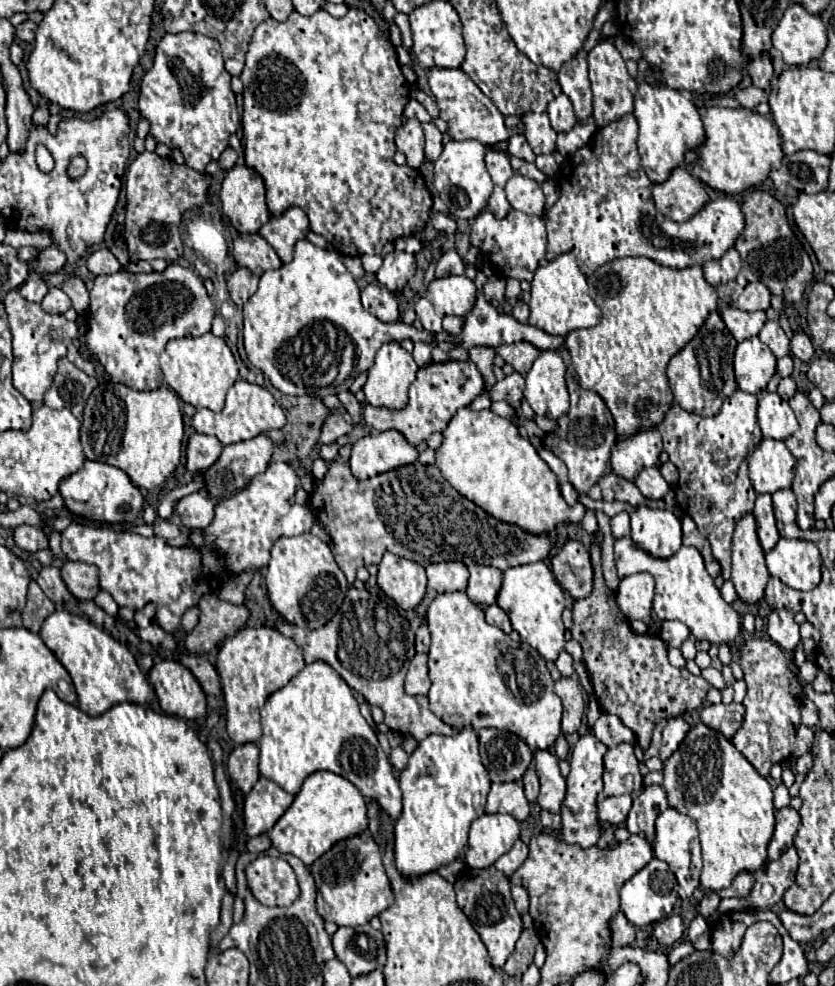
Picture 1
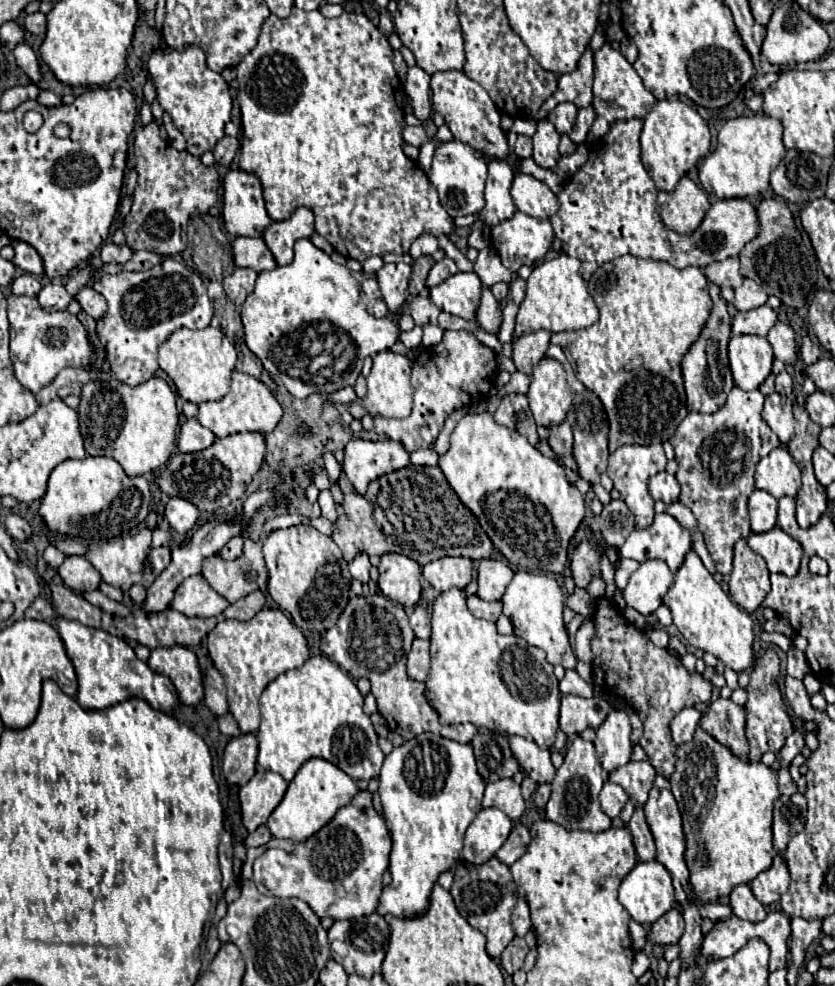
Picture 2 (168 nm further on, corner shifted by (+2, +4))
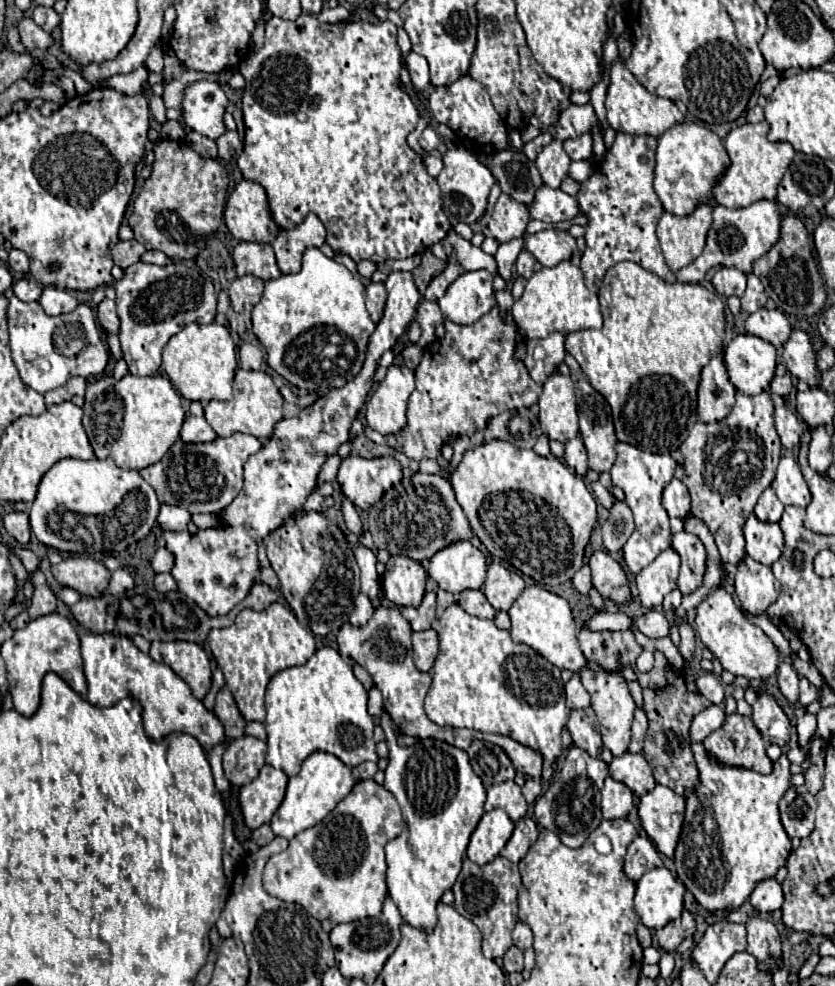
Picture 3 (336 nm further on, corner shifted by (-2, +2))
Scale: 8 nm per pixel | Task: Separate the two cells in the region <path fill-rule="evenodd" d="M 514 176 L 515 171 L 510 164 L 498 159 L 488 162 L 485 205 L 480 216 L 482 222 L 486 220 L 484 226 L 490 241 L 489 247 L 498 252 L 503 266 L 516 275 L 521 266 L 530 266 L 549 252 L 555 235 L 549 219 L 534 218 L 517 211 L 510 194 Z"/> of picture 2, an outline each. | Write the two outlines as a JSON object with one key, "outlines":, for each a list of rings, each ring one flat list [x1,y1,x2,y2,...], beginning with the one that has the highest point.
{"outlines":[[[498,159,488,162,485,205,480,213,482,222,486,220,484,226,489,227,508,220,517,212,510,194,514,176,515,171,510,164]],[[519,211,514,212,508,220,502,220,485,229,490,241,489,247,498,252,503,266,506,266,514,275,521,266,530,266,533,262,541,260,551,249,552,240,555,239,549,219,534,218]]]}

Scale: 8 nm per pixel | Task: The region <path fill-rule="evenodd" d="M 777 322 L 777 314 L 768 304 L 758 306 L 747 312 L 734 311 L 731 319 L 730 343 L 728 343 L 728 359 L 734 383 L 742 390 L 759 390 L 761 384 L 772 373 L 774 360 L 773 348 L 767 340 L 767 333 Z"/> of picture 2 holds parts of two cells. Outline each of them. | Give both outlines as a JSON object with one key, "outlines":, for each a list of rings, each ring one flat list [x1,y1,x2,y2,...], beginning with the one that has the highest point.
{"outlines":[[[768,304,747,312,734,311,731,319,732,335,756,335,767,337,777,322,777,314]],[[733,335,728,343,728,359,735,385,742,390,759,390,772,373,773,348,767,337]]]}

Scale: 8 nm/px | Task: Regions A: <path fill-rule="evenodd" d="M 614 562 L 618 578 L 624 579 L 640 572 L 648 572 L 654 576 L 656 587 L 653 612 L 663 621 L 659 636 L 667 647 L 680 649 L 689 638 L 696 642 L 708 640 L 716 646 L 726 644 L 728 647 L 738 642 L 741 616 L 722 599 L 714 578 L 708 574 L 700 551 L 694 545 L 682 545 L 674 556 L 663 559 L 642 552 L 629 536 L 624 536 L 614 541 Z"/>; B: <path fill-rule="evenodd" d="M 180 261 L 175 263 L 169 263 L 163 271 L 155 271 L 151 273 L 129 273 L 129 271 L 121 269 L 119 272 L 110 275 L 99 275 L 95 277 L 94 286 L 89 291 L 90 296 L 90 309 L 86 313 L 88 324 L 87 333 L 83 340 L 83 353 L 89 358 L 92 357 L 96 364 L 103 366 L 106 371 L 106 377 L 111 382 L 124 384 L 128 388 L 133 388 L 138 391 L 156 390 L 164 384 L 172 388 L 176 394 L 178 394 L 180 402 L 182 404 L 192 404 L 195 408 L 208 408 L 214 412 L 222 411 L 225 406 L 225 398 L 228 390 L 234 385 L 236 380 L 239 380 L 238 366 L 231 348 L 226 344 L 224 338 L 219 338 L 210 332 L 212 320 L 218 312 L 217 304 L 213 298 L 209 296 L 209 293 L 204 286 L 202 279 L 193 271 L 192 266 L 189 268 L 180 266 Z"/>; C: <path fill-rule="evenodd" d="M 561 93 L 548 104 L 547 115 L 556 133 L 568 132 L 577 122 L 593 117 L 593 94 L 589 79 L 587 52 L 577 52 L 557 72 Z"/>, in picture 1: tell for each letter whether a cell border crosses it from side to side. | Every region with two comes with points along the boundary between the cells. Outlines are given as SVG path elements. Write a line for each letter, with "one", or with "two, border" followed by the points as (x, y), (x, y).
A: two, border (663, 621), (665, 619), (675, 619), (682, 622), (688, 628), (690, 637)
B: two, border (209, 332), (196, 336), (175, 337), (165, 344), (158, 356), (164, 383)
C: two, border (561, 93), (571, 102), (577, 121)

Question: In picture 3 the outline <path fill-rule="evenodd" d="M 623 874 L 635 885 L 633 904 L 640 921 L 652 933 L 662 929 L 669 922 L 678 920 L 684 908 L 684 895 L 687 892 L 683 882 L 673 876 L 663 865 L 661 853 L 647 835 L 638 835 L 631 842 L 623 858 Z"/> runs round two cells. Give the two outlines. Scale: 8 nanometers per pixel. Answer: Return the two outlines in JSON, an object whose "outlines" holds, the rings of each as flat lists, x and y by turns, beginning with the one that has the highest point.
{"outlines":[[[642,834,638,835,628,846,623,858,623,874,626,874,628,880,636,885,648,870,662,865,661,853,649,837]],[[662,865,648,870,635,885,633,904,640,921,652,933,678,920,687,892,683,882]]]}

